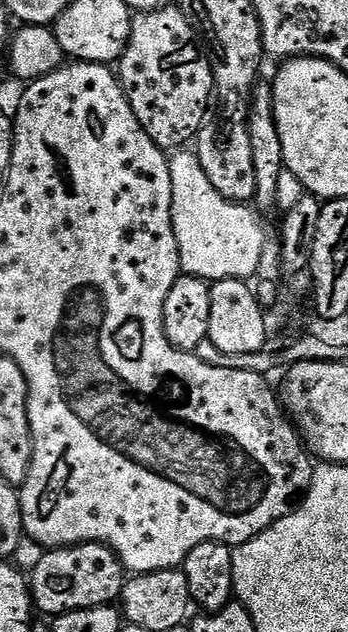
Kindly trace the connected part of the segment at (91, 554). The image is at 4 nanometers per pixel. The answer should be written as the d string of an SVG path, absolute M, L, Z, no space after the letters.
M99 543L68 545L66 549L45 552L39 567L31 572L33 604L52 615L112 606L120 598L127 580L127 570L113 550Z

